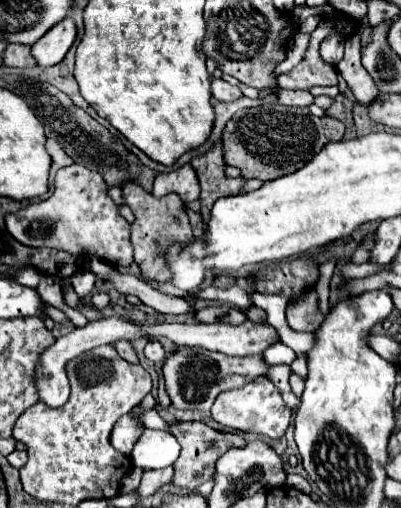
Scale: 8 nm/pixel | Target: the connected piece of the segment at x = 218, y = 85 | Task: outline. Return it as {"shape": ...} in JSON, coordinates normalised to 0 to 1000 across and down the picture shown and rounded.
{"shape":[[[529,156],[529,187],[544,195],[544,199],[584,199],[594,195],[603,183],[594,171],[564,163],[559,156]]]}

